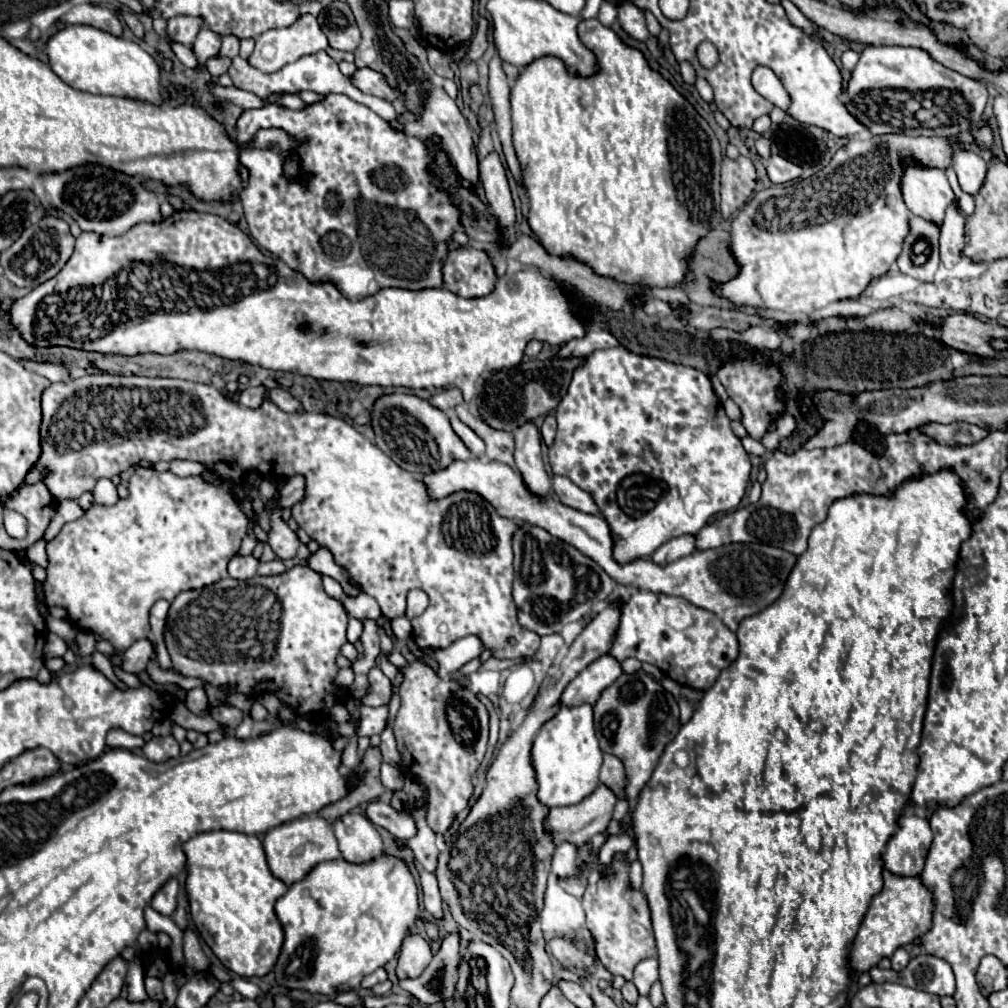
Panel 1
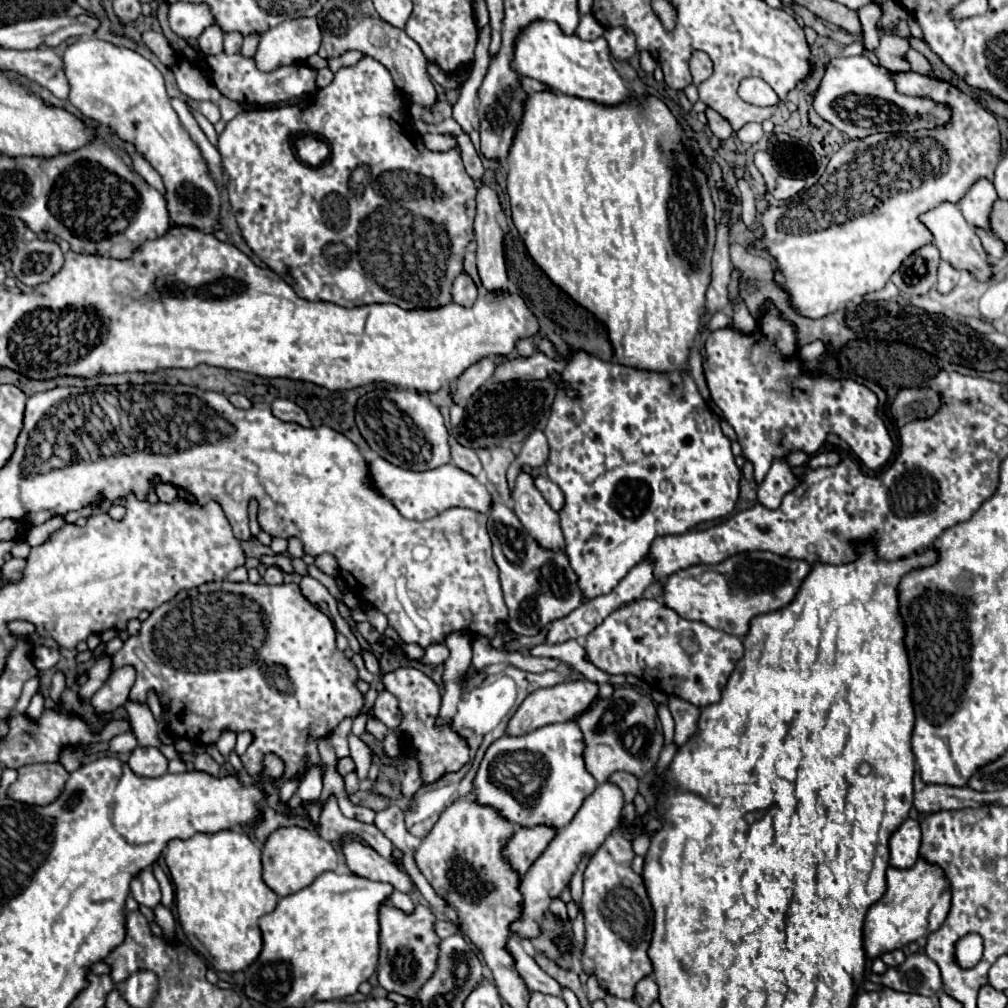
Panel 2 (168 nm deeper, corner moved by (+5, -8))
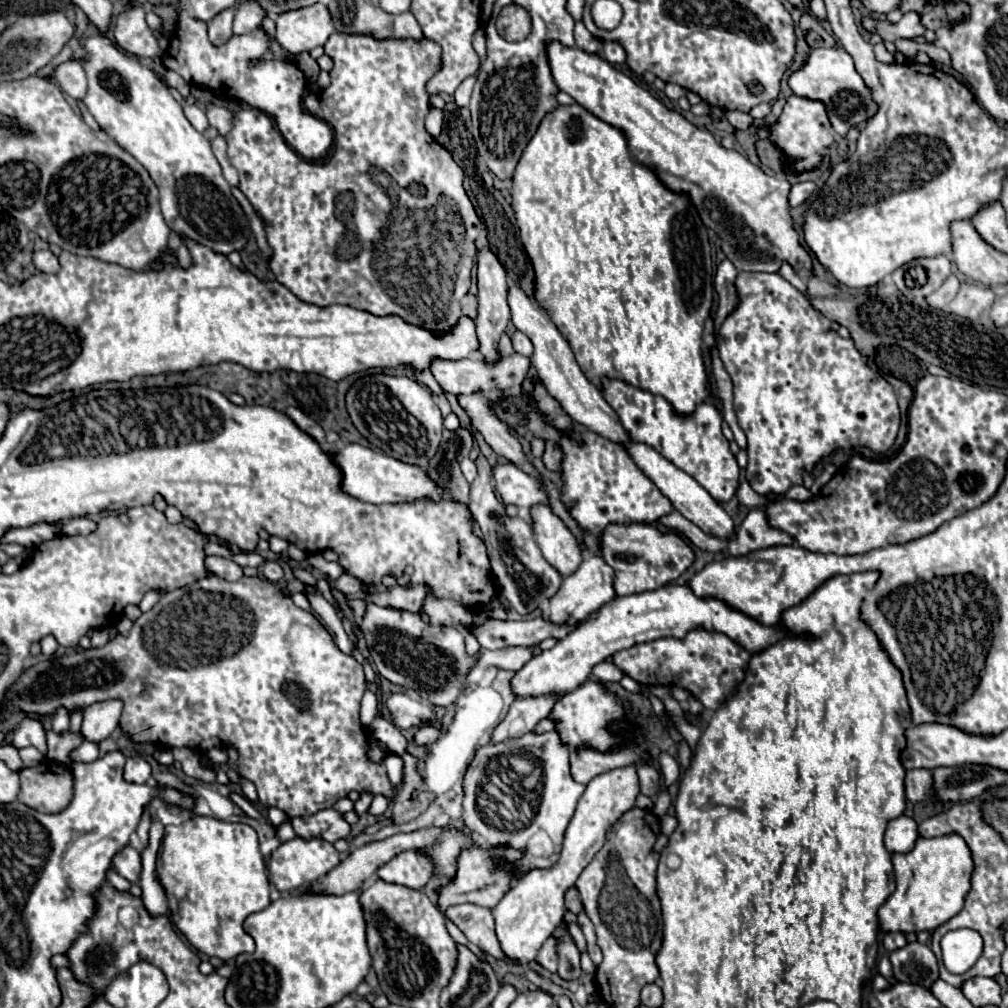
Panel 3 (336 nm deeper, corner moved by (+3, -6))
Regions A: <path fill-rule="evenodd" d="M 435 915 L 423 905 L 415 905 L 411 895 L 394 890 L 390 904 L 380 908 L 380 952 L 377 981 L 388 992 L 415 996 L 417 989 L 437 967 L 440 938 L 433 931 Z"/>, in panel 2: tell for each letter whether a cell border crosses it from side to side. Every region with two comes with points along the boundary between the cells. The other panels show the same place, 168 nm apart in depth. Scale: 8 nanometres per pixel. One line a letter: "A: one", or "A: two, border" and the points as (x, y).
A: two, border (390, 904), (406, 914), (409, 914), (414, 906)

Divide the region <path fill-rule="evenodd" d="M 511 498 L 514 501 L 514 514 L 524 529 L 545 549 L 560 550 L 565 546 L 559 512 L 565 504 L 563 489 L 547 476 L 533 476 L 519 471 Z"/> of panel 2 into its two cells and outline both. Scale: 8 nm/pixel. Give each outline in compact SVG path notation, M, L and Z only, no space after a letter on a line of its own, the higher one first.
M526 471L519 472L511 496L514 514L541 547L552 550L564 548L559 512L548 505L536 487L534 476Z
M534 476L534 481L537 489L542 493L548 505L550 505L554 511L562 511L565 504L563 489L560 489L560 486L547 476Z

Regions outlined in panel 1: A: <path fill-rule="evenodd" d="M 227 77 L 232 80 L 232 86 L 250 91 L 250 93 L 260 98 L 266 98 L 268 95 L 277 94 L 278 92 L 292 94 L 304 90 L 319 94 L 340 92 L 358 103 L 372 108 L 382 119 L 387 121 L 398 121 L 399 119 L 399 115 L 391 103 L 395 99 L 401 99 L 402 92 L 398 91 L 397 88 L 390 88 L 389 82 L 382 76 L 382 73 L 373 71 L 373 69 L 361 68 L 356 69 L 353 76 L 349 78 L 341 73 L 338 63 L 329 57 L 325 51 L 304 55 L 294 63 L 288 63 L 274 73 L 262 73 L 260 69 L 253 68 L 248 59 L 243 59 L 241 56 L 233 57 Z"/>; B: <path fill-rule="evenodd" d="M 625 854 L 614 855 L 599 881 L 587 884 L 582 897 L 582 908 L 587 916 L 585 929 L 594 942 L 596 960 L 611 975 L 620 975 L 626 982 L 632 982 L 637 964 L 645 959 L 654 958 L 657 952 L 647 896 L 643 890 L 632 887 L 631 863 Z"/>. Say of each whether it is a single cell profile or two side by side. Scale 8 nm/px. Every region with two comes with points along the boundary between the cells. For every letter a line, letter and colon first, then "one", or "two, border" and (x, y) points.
A: two, border (350, 77), (350, 80), (363, 92), (383, 98), (390, 103)
B: one

